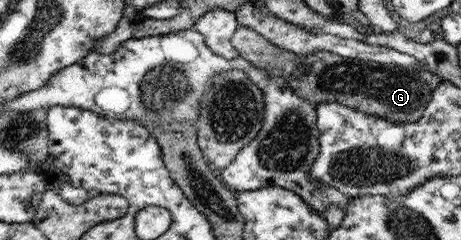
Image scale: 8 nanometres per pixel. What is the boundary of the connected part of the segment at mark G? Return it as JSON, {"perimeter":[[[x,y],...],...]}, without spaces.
{"perimeter":[[[238,26],[231,38],[232,47],[238,51],[242,61],[267,72],[267,80],[284,78],[296,92],[310,104],[340,103],[368,116],[376,116],[390,122],[410,124],[418,122],[425,115],[431,102],[438,78],[426,72],[416,72],[394,64],[379,64],[354,58],[343,58],[336,53],[318,50],[310,56],[300,56],[279,48],[265,36],[247,26]]]}

